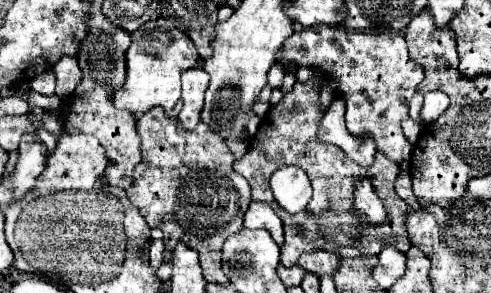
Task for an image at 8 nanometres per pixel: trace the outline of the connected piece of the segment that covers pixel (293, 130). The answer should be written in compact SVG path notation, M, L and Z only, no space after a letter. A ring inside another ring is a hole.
M296 79L292 91L284 93L284 97L276 105L272 105L264 115L262 125L258 127L258 133L252 137L246 155L234 161L236 173L246 177L246 181L252 187L252 201L268 203L284 223L284 245L280 247L282 265L284 267L298 265L300 253L306 253L310 249L332 251L338 257L358 257L358 255L378 255L386 245L394 245L398 251L406 253L410 249L410 241L406 237L404 217L408 215L410 207L394 191L394 181L400 173L398 163L388 161L384 153L376 153L372 169L360 169L360 165L352 165L352 161L348 161L348 157L344 157L344 153L340 153L336 145L320 145L320 141L316 141L316 133L322 117L324 117L324 109L320 103L320 85L316 81L302 83ZM280 165L302 167L312 183L312 199L306 205L306 209L296 215L286 213L276 203L270 191L270 183L268 183L270 175ZM364 173L372 177L374 189L388 213L388 221L384 221L384 225L374 225L374 227L364 225L360 217L356 217L356 211L352 209L354 183L356 177L364 177Z

